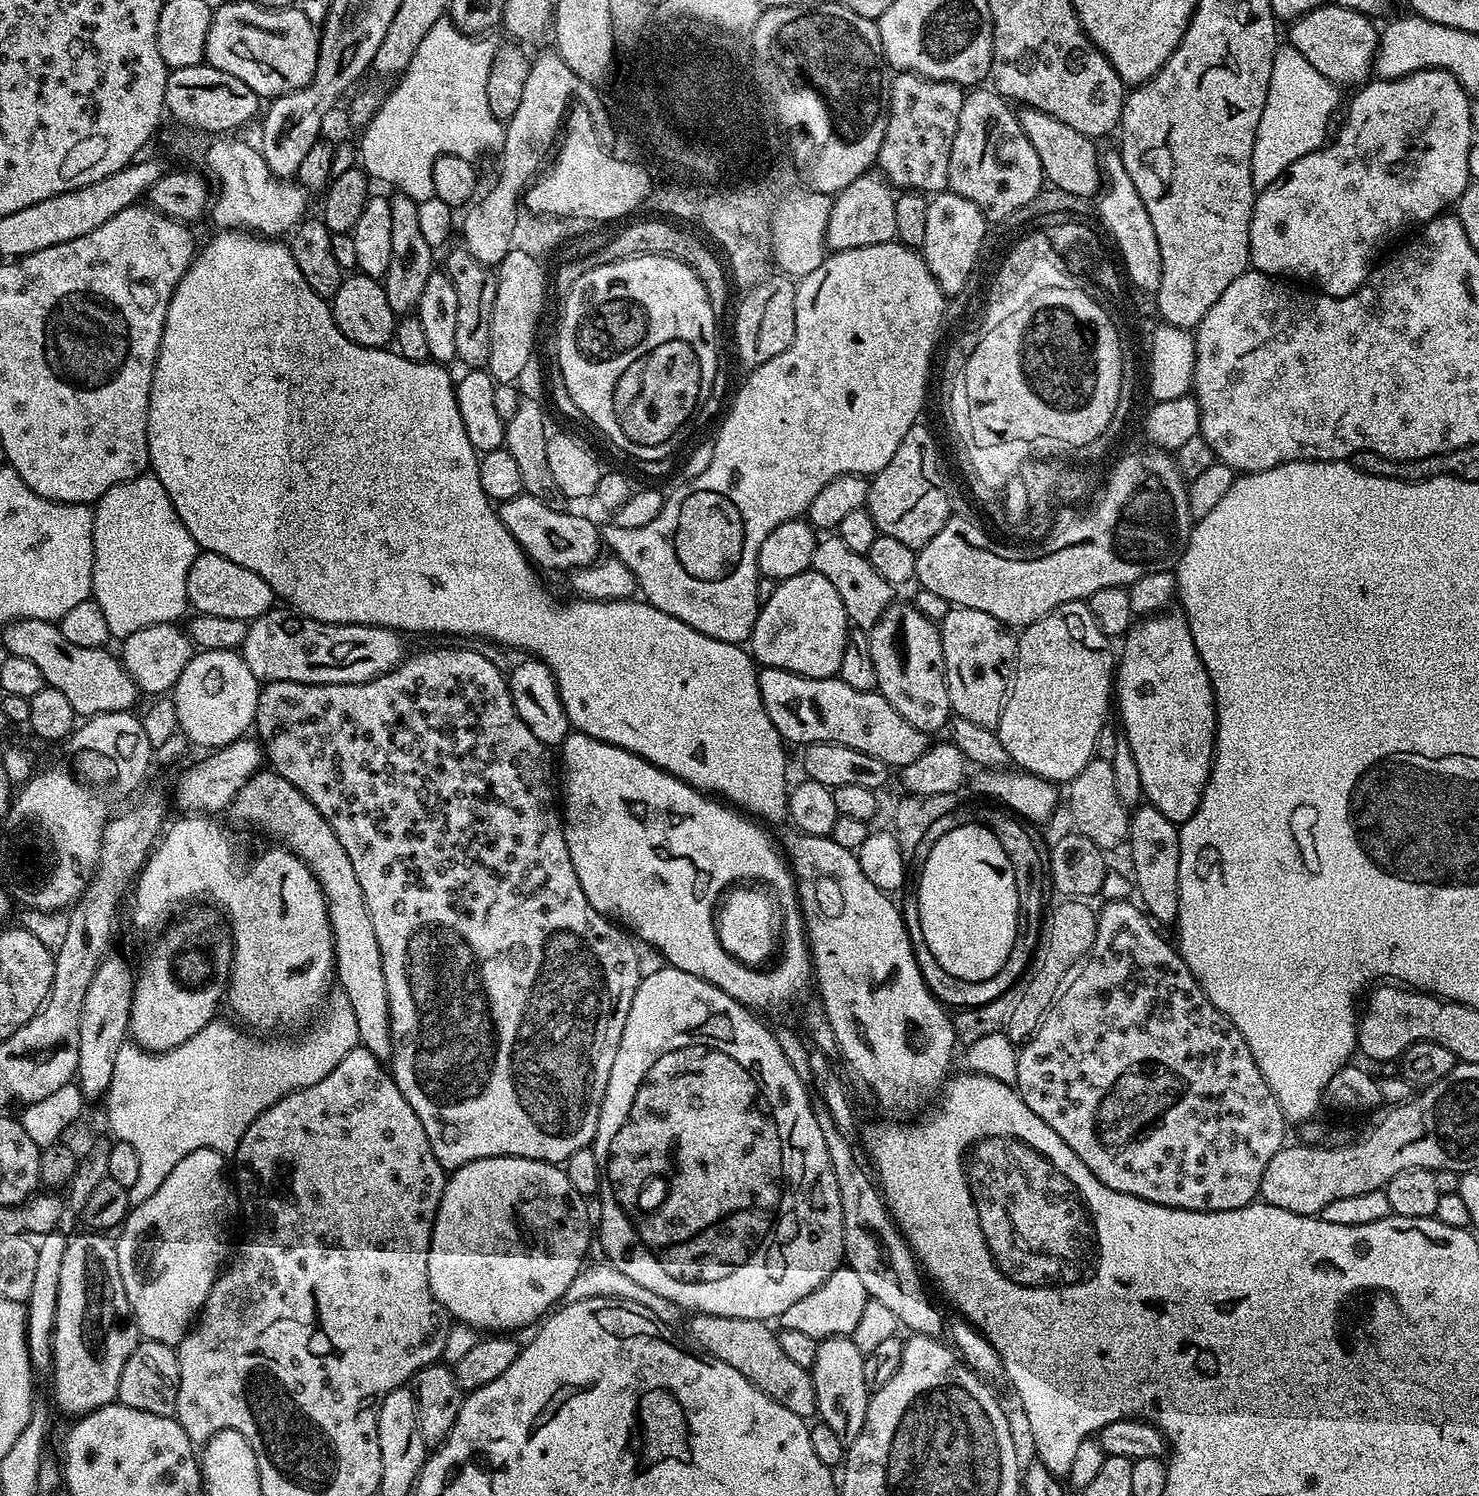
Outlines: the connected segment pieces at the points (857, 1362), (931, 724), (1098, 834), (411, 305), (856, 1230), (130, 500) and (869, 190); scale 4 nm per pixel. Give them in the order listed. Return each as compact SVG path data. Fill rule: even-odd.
M832 1336L821 1339L816 1345L816 1357L811 1374L818 1382L818 1416L830 1430L834 1430L838 1440L845 1447L858 1438L864 1425L864 1415L868 1409L870 1392L860 1381L863 1378L863 1364L865 1355L858 1350L858 1346L848 1336ZM855 1380L856 1385L852 1385Z
M893 602L874 627L867 629L867 633L880 695L919 732L935 734L939 728L941 731L953 715L953 710L948 697L939 627L928 620L915 603Z
M1093 759L1067 785L1066 804L1072 815L1071 827L1081 832L1094 846L1105 850L1123 845L1128 839L1129 809L1125 808L1122 798L1118 798L1118 789L1114 782L1114 766L1111 760Z
M403 194L393 195L390 199L390 266L382 278L390 310L397 314L415 313L426 287L426 278L434 271L432 264L434 250L420 233L418 223L418 203Z
M823 1102L813 1103L814 1118L818 1122L818 1130L822 1130L822 1138L826 1141L826 1154L830 1154L830 1166L834 1170L834 1178L838 1182L838 1198L842 1202L842 1230L844 1231L844 1260L846 1267L854 1270L858 1274L871 1299L882 1302L883 1306L894 1314L897 1325L901 1329L909 1328L909 1333L917 1336L943 1337L946 1332L946 1319L938 1309L932 1305L932 1300L928 1297L928 1292L924 1289L926 1285L922 1269L916 1262L916 1255L904 1240L904 1236L896 1227L892 1216L888 1213L882 1193L877 1181L860 1165L860 1160L856 1157L856 1152L852 1149L853 1141L847 1136L843 1136L830 1114L830 1110Z
M145 474L118 482L100 496L92 513L92 541L94 570L91 599L102 606L106 626L110 626L110 637L123 638L146 626L171 624L179 621L184 611L189 611L186 578L190 578L190 566L194 566L198 549L190 530L186 530L182 518L178 518L166 490L162 490L162 482L158 482L156 476Z
M865 174L850 182L832 200L828 225L824 227L824 239L832 252L845 252L862 246L890 244L896 240L894 212L896 196L883 175Z

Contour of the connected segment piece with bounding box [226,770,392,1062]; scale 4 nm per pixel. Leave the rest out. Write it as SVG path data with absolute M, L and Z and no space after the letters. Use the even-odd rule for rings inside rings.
M271 770L258 771L249 778L232 800L226 816L240 828L253 828L269 836L272 839L269 841L287 848L314 874L328 907L332 941L336 947L334 976L350 1002L350 1010L354 1010L360 1044L370 1050L374 1058L382 1062L391 1061L392 1035L386 978L382 974L382 954L378 950L374 922L370 922L370 910L366 910L366 898L362 898L362 886L354 874L354 866L342 842L338 842L338 834L330 830L330 822L314 810L314 802L310 802L298 786L290 786L286 778Z

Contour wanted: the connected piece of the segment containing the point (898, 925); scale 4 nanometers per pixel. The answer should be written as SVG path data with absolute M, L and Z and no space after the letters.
M795 830L789 831L789 833L784 844L782 840L782 851L792 869L792 875L796 882L796 899L800 906L800 915L804 918L804 931L808 951L812 958L814 984L820 987L818 1000L824 1006L830 1029L837 1038L839 1055L872 1087L872 1092L882 1107L889 1108L892 1112L912 1112L915 1108L927 1109L937 1099L938 1093L949 1079L948 1067L952 1064L952 1055L955 1054L956 1048L958 1049L958 1041L952 1025L952 1016L939 1000L932 997L932 991L926 986L926 982L918 970L918 962L912 953L913 937L906 930L904 919L900 917L897 901L889 893L874 886L874 882L870 882L870 878L866 878L866 874L862 874L862 866L857 853L842 850L842 846L838 846L838 842L834 842L831 836L805 836Z

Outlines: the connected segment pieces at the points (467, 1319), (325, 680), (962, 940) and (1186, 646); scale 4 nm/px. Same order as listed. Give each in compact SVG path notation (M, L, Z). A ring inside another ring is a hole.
M491 1156L455 1169L444 1181L442 1202L438 1206L438 1214L430 1238L428 1277L430 1278L430 1290L436 1301L448 1311L453 1321L468 1324L477 1330L485 1328L483 1331L488 1334L508 1334L513 1331L511 1328L524 1328L532 1323L535 1325L541 1317L551 1313L565 1299L570 1282L586 1264L584 1255L588 1252L590 1225L586 1218L585 1199L582 1194L578 1194L578 1190L574 1190L574 1186L570 1186L570 1178L564 1172L563 1167L547 1164L541 1160L517 1156Z
M276 606L271 612L251 621L246 630L246 638L238 649L246 666L250 666L250 674L254 674L261 682L281 680L299 684L357 684L386 674L392 668L397 668L400 661L405 659L406 651L404 652L404 644L400 641L403 639L395 628L379 628L365 624L327 624L292 610L287 611L283 612L280 606Z
M979 822L948 828L934 840L918 875L918 918L922 918L922 926L918 929L919 939L930 946L930 954L934 954L938 966L942 966L946 974L970 982L992 979L1002 970L1014 946L1019 912L1014 866L1010 866L1010 858L1006 858L1002 842L998 842L992 831Z
M1164 610L1159 614L1145 615L1143 618L1137 619L1128 629L1122 640L1124 653L1119 653L1118 656L1118 671L1114 676L1114 692L1118 697L1118 704L1120 700L1120 720L1124 723L1122 735L1130 742L1130 750L1134 750L1134 762L1138 762L1138 775L1142 778L1142 790L1144 791L1143 799L1147 803L1153 804L1158 810L1162 810L1162 814L1166 814L1166 818L1170 818L1170 822L1179 826L1190 819L1194 810L1198 810L1198 806L1202 802L1202 794L1206 790L1208 776L1212 772L1212 758L1216 754L1216 699L1212 693L1212 683L1206 674L1206 666L1202 666L1202 658L1194 646L1194 638L1190 634L1187 616L1180 610L1170 611Z

